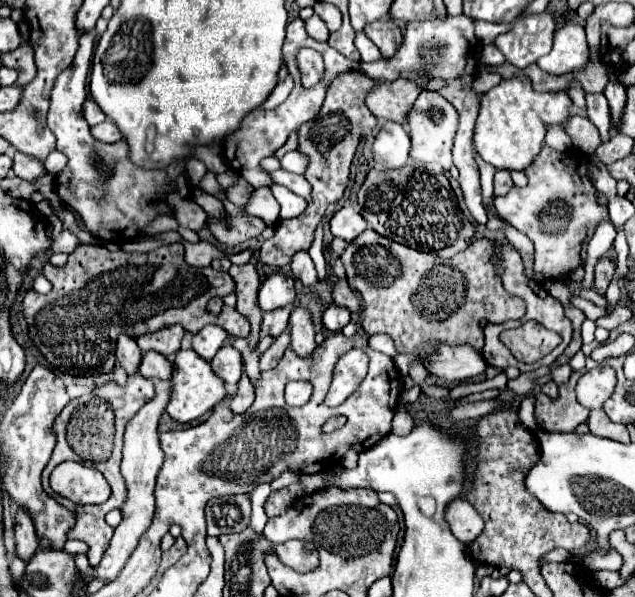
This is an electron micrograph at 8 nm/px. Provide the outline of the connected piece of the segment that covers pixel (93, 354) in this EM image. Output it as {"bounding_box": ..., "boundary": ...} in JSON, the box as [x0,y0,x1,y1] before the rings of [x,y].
{"bounding_box":[23,243,249,377],"boundary":[[[79,243],[75,251],[69,255],[69,261],[63,269],[57,269],[51,263],[45,263],[43,275],[51,281],[53,289],[49,293],[37,293],[29,289],[23,297],[23,315],[29,325],[29,337],[35,343],[35,347],[41,351],[41,355],[47,359],[47,363],[53,369],[67,373],[67,375],[89,377],[89,375],[103,375],[103,373],[113,371],[117,337],[121,333],[137,337],[137,345],[141,347],[141,351],[145,353],[157,351],[165,357],[173,357],[181,349],[181,339],[185,331],[197,333],[209,323],[225,327],[227,333],[233,337],[249,335],[249,321],[243,315],[239,315],[237,309],[223,307],[219,315],[207,313],[205,309],[207,301],[217,295],[225,297],[229,293],[235,293],[235,281],[231,279],[229,273],[215,271],[213,267],[197,269],[197,267],[187,265],[183,259],[183,243],[171,243],[149,253],[125,253],[121,249],[113,253],[105,249],[103,245]]]}

